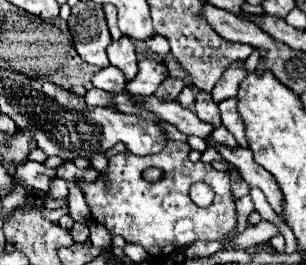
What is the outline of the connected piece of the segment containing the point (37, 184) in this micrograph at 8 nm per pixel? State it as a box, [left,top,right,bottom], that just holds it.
[17,162,57,194]

